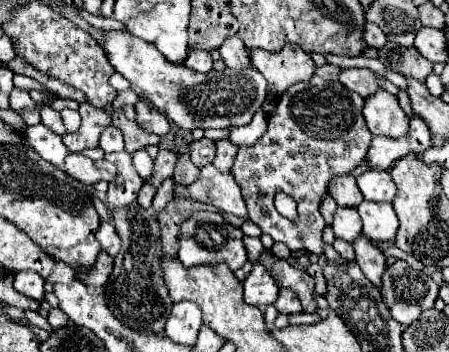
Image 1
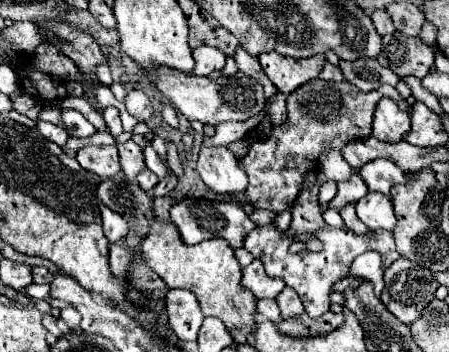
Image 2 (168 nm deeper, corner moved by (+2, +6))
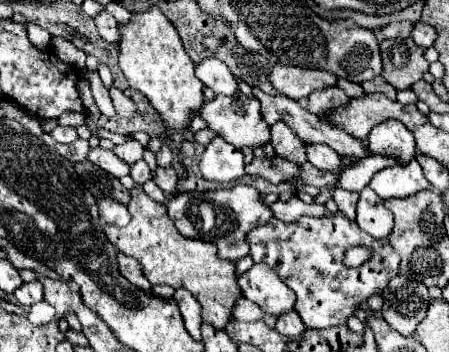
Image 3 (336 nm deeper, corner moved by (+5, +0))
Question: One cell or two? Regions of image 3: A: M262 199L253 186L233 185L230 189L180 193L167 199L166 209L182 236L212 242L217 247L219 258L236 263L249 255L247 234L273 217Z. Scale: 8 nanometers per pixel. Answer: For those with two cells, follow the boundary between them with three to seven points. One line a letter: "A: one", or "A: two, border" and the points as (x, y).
A: one

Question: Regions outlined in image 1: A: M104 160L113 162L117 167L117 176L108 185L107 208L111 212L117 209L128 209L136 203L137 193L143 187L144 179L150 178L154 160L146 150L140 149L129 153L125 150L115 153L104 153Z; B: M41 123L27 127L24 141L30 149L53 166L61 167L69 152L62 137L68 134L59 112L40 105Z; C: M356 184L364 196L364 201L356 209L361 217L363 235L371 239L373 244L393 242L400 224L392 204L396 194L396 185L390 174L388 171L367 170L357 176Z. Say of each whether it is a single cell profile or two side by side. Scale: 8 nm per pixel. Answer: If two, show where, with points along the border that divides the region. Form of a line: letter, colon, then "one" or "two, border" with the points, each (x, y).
A: two, border (130, 153), (129, 157), (133, 169), (143, 179)
B: two, border (41, 123), (52, 129), (62, 136)
C: two, border (364, 200), (378, 201), (391, 203)

